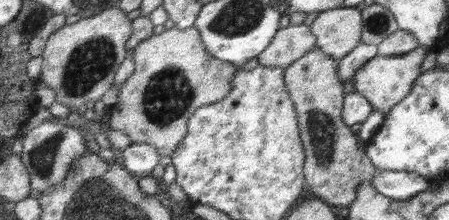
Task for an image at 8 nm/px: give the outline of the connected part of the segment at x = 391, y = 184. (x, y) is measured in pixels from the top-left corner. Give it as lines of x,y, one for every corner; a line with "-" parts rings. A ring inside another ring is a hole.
377,170
377,174
370,181
379,193
395,200
413,198
416,194
432,187
429,179
422,177
413,170

